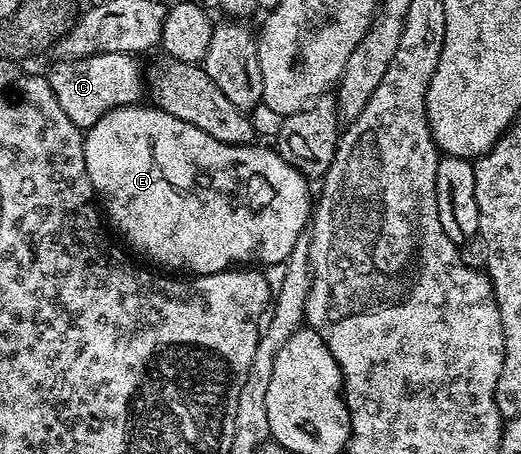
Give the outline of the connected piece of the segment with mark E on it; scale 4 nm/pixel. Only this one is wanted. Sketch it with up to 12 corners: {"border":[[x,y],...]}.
{"border":[[152,104],[84,135],[157,268],[284,263],[310,179]]}

